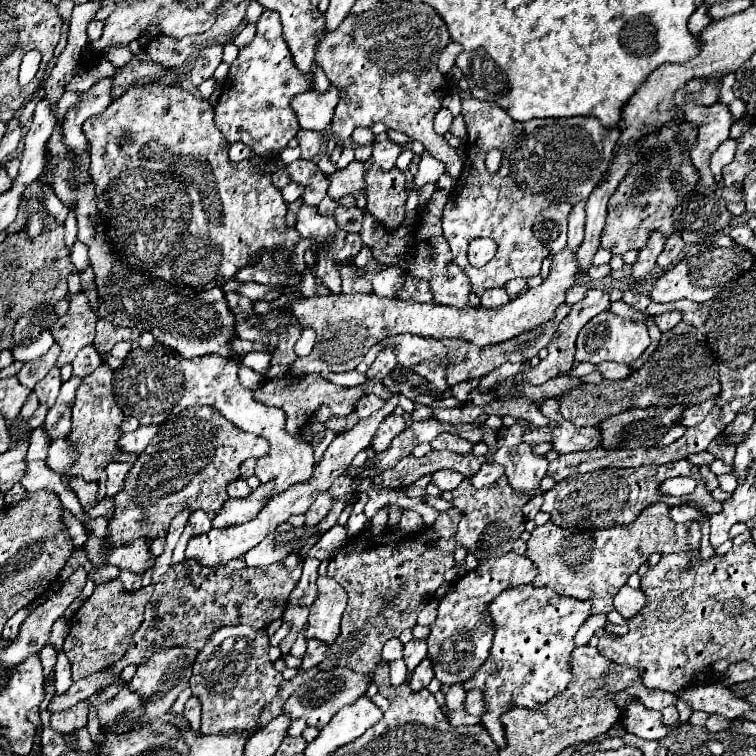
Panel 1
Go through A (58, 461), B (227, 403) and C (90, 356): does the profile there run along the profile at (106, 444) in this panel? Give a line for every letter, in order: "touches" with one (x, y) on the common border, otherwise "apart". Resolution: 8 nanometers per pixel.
A: touches (73, 458)
B: touches (114, 396)
C: touches (93, 370)

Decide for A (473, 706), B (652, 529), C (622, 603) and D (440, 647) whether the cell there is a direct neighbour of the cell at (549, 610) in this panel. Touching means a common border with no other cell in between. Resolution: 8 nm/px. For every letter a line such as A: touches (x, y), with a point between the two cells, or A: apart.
A: touches (482, 699)
B: touches (565, 595)
C: apart
D: touches (492, 625)

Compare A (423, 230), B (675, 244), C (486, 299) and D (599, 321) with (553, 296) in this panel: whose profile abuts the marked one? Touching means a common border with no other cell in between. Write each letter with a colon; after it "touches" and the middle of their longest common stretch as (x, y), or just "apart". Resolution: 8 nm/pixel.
A: touches (450, 305)
B: apart
C: touches (495, 307)
D: apart

